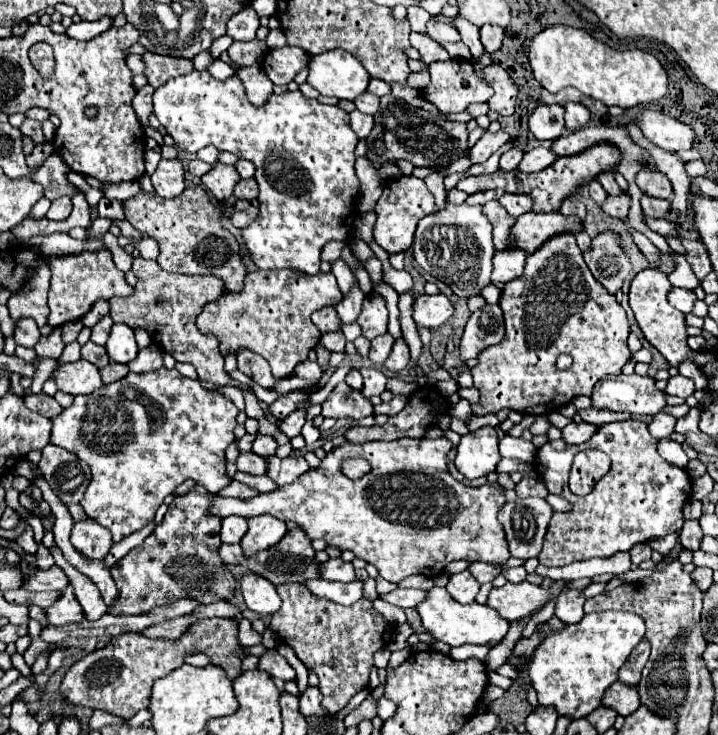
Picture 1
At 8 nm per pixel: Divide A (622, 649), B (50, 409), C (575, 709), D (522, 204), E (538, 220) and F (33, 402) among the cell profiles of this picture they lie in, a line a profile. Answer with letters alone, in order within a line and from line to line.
A C
B F
D
E

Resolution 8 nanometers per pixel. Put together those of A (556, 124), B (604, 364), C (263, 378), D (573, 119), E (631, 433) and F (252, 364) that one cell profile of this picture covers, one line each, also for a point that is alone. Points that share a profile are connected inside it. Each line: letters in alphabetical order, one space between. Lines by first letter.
A
B
C F
D
E

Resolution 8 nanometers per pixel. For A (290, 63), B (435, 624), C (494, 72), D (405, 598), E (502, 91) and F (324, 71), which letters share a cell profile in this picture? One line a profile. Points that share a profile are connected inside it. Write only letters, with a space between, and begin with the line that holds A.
A
B
C E
D
F

